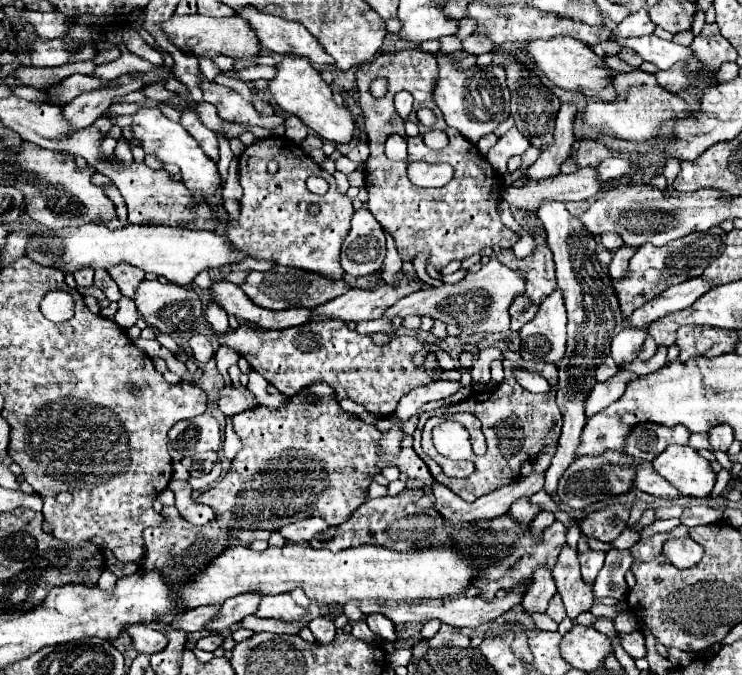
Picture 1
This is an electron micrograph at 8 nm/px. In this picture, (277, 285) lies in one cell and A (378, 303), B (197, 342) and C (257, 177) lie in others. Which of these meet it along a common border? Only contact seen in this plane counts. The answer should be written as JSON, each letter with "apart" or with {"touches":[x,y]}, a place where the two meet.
{"A":{"touches":[331,299]},"B":"apart","C":{"touches":[310,271]}}

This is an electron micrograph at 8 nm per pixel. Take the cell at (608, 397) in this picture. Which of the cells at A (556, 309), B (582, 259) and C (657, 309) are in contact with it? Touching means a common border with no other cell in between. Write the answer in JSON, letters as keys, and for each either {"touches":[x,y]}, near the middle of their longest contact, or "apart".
{"A":"apart","B":{"touches":[586,398]},"C":"apart"}

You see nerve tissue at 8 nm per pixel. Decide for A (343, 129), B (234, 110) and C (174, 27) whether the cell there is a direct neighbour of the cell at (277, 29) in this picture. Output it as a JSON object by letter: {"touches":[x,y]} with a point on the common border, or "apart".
{"A":{"touches":[303,58]},"B":"apart","C":{"touches":[251,28]}}

